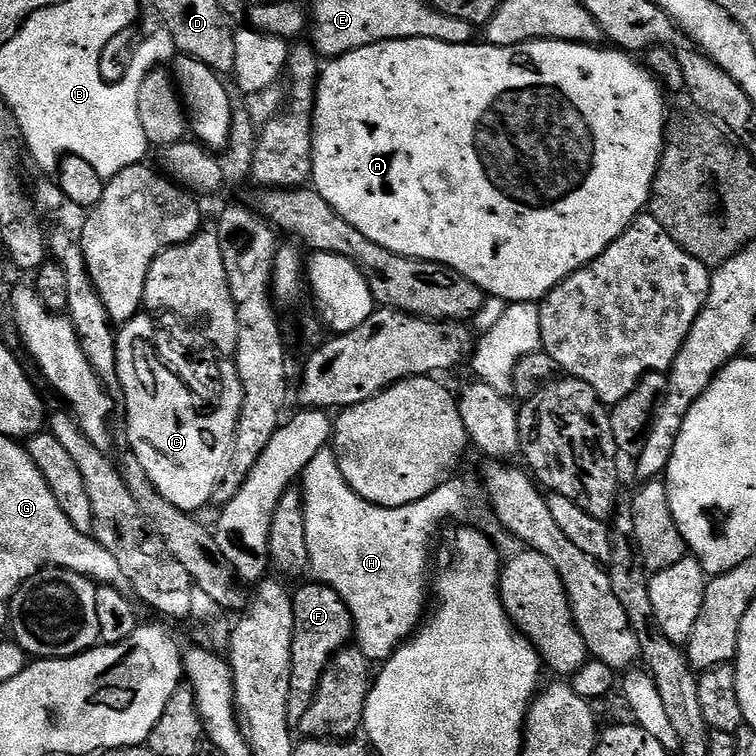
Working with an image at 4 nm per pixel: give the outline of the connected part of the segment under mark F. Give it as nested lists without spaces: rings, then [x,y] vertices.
[[[307,582],[300,589],[295,589],[292,605],[294,606],[294,638],[292,639],[292,669],[290,670],[290,694],[288,695],[288,722],[298,726],[302,722],[302,714],[310,706],[310,702],[316,693],[316,687],[320,684],[322,674],[326,666],[339,654],[341,650],[349,647],[354,640],[354,629],[352,626],[352,615],[342,602],[342,598],[330,586]]]

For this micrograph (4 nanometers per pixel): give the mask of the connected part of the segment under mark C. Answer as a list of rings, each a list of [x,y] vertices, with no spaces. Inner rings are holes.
[[[141,314],[135,316],[129,324],[119,329],[116,337],[116,379],[118,388],[124,391],[124,416],[128,419],[128,444],[132,447],[131,455],[146,470],[146,478],[178,510],[189,514],[199,513],[199,508],[213,503],[212,495],[226,470],[226,462],[232,453],[232,443],[236,441],[236,427],[240,417],[240,409],[244,401],[242,382],[238,378],[238,370],[235,366],[229,367],[226,371],[226,378],[229,379],[227,386],[228,396],[223,397],[224,410],[216,413],[210,418],[198,418],[196,414],[188,414],[188,404],[192,392],[186,386],[181,386],[172,379],[170,370],[166,370],[162,360],[156,353],[156,320],[151,315]]]

